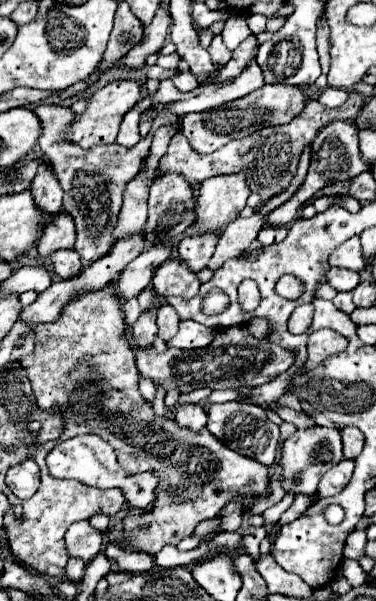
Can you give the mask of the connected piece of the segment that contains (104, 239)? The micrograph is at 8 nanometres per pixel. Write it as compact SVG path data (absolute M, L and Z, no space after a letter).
M40 104L34 108L34 114L40 118L40 124L42 124L38 146L42 154L54 164L56 178L60 180L60 186L64 188L64 210L74 218L76 234L78 234L74 250L80 254L82 268L86 268L92 262L106 256L116 244L112 230L116 226L116 220L122 208L122 194L124 194L126 184L140 172L140 164L148 156L152 134L156 132L156 128L168 122L176 122L178 118L172 116L170 112L164 112L162 116L158 116L156 122L152 124L152 132L146 138L142 138L134 148L106 144L106 146L92 146L90 150L84 150L80 146L74 146L72 142L62 140L64 132L68 132L72 124L74 112L70 108Z

